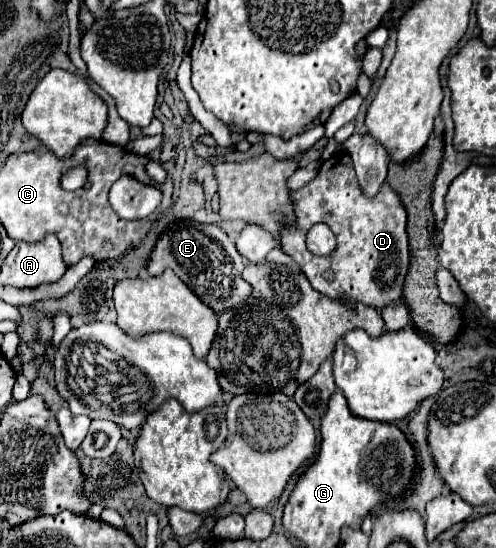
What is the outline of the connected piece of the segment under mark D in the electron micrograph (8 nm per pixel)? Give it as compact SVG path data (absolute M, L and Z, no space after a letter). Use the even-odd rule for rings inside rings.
M342 150L324 160L318 176L294 192L294 212L298 224L284 230L282 248L296 260L314 290L342 304L366 304L376 310L402 298L410 258L406 210L388 184L380 188L378 196L364 196L358 188L348 152ZM316 222L326 222L338 240L332 256L312 256L306 250L306 230Z

